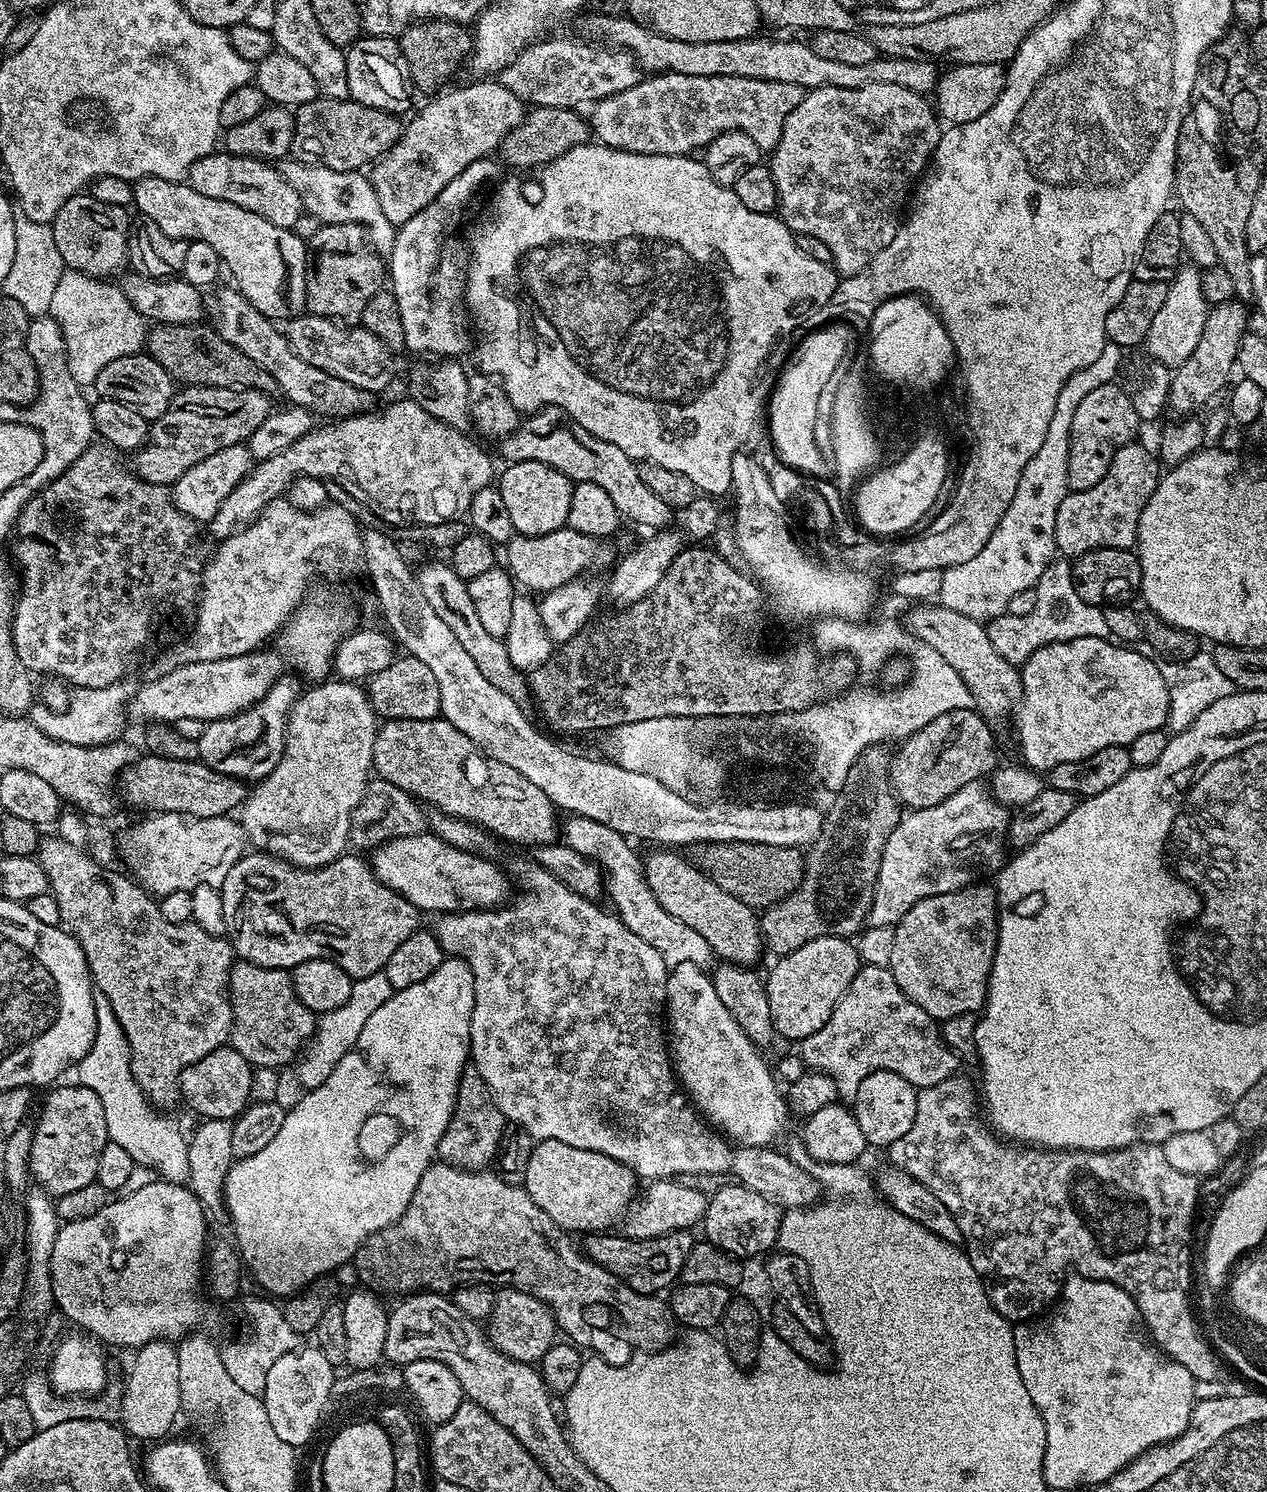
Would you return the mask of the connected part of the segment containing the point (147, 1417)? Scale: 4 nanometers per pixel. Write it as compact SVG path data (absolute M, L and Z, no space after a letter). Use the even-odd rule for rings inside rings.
M166 1339L152 1340L137 1349L133 1356L135 1358L124 1386L119 1419L129 1437L156 1442L171 1433L169 1431L182 1412L177 1347Z

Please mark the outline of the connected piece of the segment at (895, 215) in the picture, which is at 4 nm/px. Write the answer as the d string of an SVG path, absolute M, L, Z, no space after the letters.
M863 84L857 88L822 86L821 88L805 91L802 102L798 102L798 106L794 106L794 110L790 110L790 114L782 126L782 138L778 138L776 147L771 149L770 152L770 156L772 156L770 167L774 178L774 186L776 187L776 207L780 219L784 221L784 225L793 234L813 235L819 241L826 242L832 255L831 263L841 277L853 276L865 271L868 263L883 248L890 246L890 242L896 237L896 232L902 223L902 213L905 211L904 199L908 196L908 183L916 175L919 177L929 167L932 154L940 141L941 131L941 121L936 115L935 107L930 103L929 97L923 92L906 90L906 86L894 86L893 84Z

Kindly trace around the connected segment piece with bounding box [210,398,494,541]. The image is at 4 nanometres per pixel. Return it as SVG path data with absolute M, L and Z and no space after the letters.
M404 398L392 404L381 416L377 414L357 414L328 422L325 428L313 427L294 446L274 458L259 461L248 473L248 477L236 486L226 497L226 502L211 520L210 528L217 541L225 540L243 530L263 512L271 500L279 500L287 493L295 481L302 476L309 476L321 482L341 484L350 495L364 504L369 504L388 524L416 523L417 526L459 521L467 517L470 502L478 490L489 487L494 480L492 460L471 440L470 435L458 429L444 432L440 428L442 421L432 417L411 398Z

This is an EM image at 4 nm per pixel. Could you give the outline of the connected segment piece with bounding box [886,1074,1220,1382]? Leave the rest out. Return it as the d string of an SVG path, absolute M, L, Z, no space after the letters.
M957 1074L946 1078L946 1082L938 1082L938 1086L921 1088L916 1093L916 1109L914 1110L914 1126L898 1138L898 1142L888 1145L886 1155L889 1156L891 1167L900 1168L913 1176L922 1186L929 1188L950 1210L954 1222L958 1222L958 1230L962 1230L962 1244L966 1249L970 1262L980 1279L984 1281L990 1302L998 1314L1005 1316L1009 1322L1027 1322L1037 1314L1043 1313L1059 1297L1064 1281L1071 1271L1078 1276L1105 1280L1111 1284L1117 1284L1138 1306L1142 1314L1144 1324L1148 1328L1148 1334L1155 1340L1156 1345L1166 1353L1174 1362L1186 1366L1190 1374L1197 1382L1212 1380L1219 1374L1220 1368L1218 1356L1213 1351L1204 1335L1194 1308L1188 1305L1188 1291L1192 1288L1192 1268L1188 1263L1192 1260L1192 1248L1188 1243L1192 1240L1192 1215L1196 1212L1196 1184L1197 1177L1190 1174L1182 1174L1182 1170L1174 1170L1170 1162L1166 1162L1166 1154L1163 1147L1158 1144L1132 1144L1129 1148L1115 1148L1112 1152L1078 1152L1075 1150L1045 1150L1035 1146L1017 1146L1012 1142L1005 1142L997 1138L991 1127L986 1123L982 1115L981 1105L978 1103L978 1088L971 1084L963 1074Z

